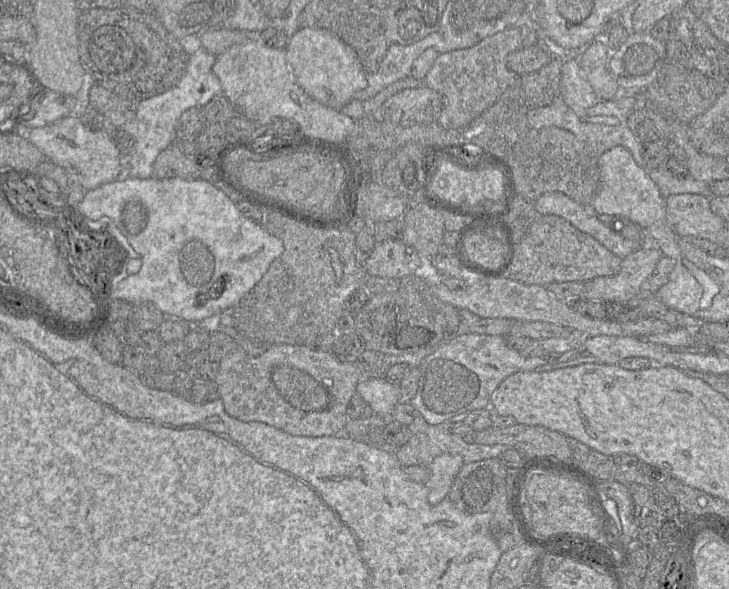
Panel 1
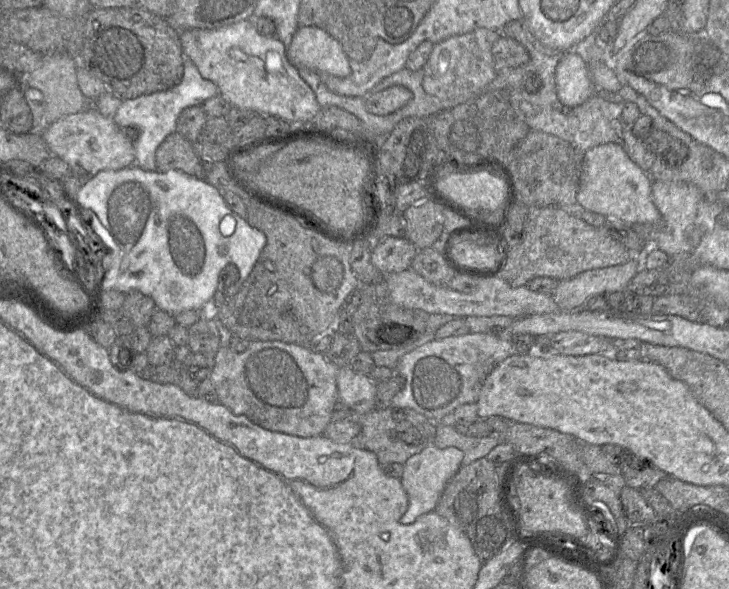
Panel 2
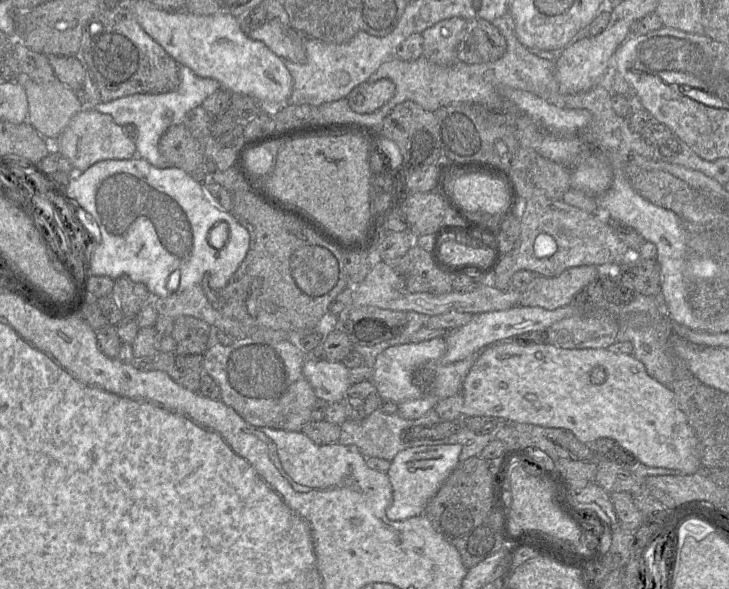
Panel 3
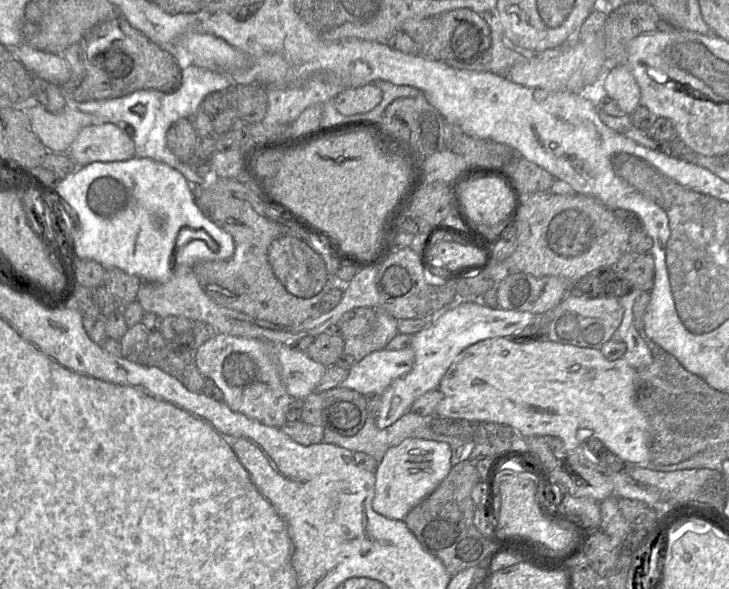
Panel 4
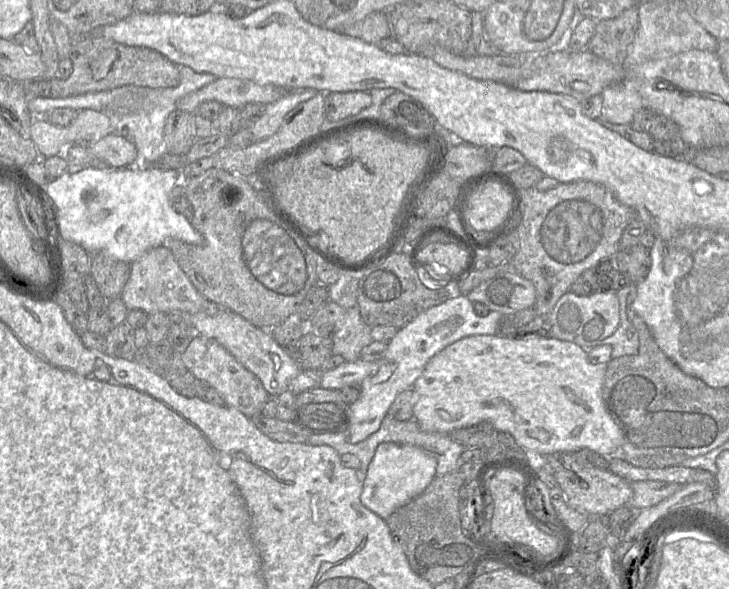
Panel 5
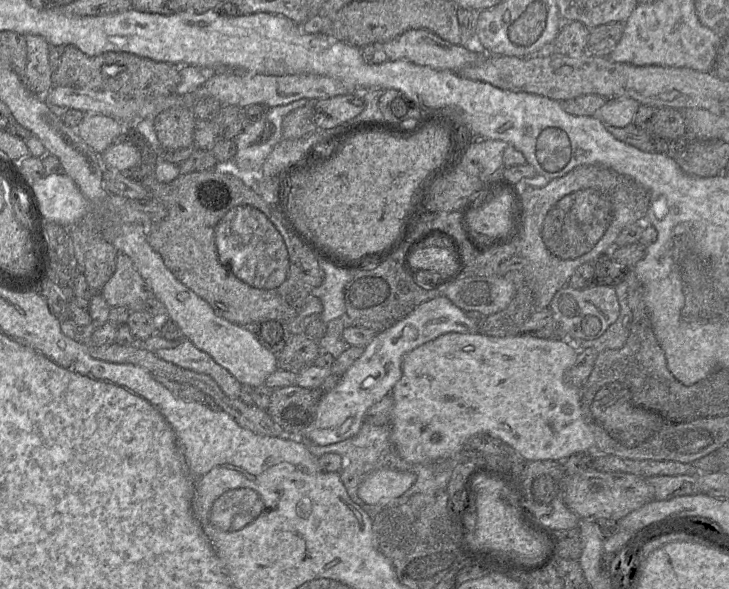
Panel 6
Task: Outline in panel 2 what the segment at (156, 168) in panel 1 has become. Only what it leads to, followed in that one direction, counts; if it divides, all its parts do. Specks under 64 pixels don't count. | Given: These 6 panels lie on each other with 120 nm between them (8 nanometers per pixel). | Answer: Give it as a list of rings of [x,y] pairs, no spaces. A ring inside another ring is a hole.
[[[177,131],[166,137],[158,147],[156,168],[161,172],[177,170],[205,180],[204,164],[195,152],[193,143]]]

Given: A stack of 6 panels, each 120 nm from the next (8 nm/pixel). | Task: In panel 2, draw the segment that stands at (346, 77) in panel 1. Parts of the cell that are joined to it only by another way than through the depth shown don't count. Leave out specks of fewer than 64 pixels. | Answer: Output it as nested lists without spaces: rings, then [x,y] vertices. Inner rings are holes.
[[[316,26],[299,27],[287,48],[287,55],[298,69],[310,70],[320,75],[344,78],[352,72],[350,59],[340,43],[325,30]]]

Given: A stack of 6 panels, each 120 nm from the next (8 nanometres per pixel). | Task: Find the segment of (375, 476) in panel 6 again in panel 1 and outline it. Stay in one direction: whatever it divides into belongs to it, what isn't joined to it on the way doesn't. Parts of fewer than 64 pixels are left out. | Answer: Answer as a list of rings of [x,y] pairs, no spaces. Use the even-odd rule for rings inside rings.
[[[444,453],[434,458],[428,466],[430,476],[425,482],[431,505],[437,505],[447,497],[463,464],[462,456],[456,453]]]

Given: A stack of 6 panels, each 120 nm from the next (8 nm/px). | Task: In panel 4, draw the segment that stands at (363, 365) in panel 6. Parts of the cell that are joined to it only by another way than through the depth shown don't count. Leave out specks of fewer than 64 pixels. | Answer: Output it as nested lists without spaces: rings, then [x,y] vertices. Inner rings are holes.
[[[464,301],[456,307],[447,307],[439,313],[433,323],[413,335],[411,348],[415,353],[413,368],[396,379],[381,395],[376,415],[376,426],[384,429],[410,411],[414,401],[439,383],[455,358],[466,348],[480,341],[503,337],[510,338],[537,321],[538,315],[531,312],[490,308],[479,301]]]

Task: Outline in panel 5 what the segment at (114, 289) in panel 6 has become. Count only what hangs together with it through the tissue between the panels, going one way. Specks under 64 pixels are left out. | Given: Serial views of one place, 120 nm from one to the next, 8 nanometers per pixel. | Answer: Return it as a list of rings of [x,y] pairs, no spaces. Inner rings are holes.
[[[168,246],[153,248],[130,264],[130,277],[120,298],[128,310],[143,310],[148,314],[204,312],[214,315],[227,310],[222,305],[209,301],[195,288]]]

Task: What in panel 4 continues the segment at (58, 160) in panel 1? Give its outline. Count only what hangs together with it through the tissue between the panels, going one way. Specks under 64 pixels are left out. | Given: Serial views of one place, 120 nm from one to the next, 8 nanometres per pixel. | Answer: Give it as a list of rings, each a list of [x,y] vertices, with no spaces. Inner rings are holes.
[[[96,123],[82,129],[68,155],[78,167],[94,162],[125,161],[135,156],[133,140],[117,125]]]

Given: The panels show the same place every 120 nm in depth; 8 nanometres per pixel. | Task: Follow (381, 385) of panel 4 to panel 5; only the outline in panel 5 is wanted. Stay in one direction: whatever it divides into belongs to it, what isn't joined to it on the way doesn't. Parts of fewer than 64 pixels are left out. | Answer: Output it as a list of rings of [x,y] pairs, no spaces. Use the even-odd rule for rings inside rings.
[[[358,359],[344,362],[338,367],[323,371],[320,387],[340,390],[349,385],[360,385],[362,381],[378,370],[378,362],[367,362]]]

